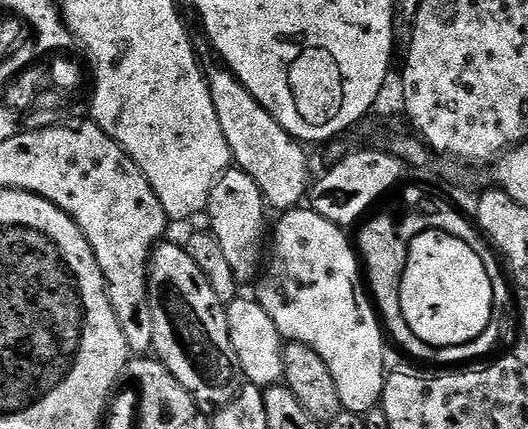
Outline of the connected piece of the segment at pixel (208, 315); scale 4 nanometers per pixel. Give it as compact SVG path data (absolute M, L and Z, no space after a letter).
M167 240L155 247L147 271L147 298L153 312L154 357L163 362L173 376L177 376L177 384L181 384L181 388L185 388L185 392L189 392L201 408L229 405L243 390L245 379L233 340L229 340L227 307L217 300L217 292L213 292L209 280L205 280L205 272L197 268L193 256L189 256L182 245L174 246Z

